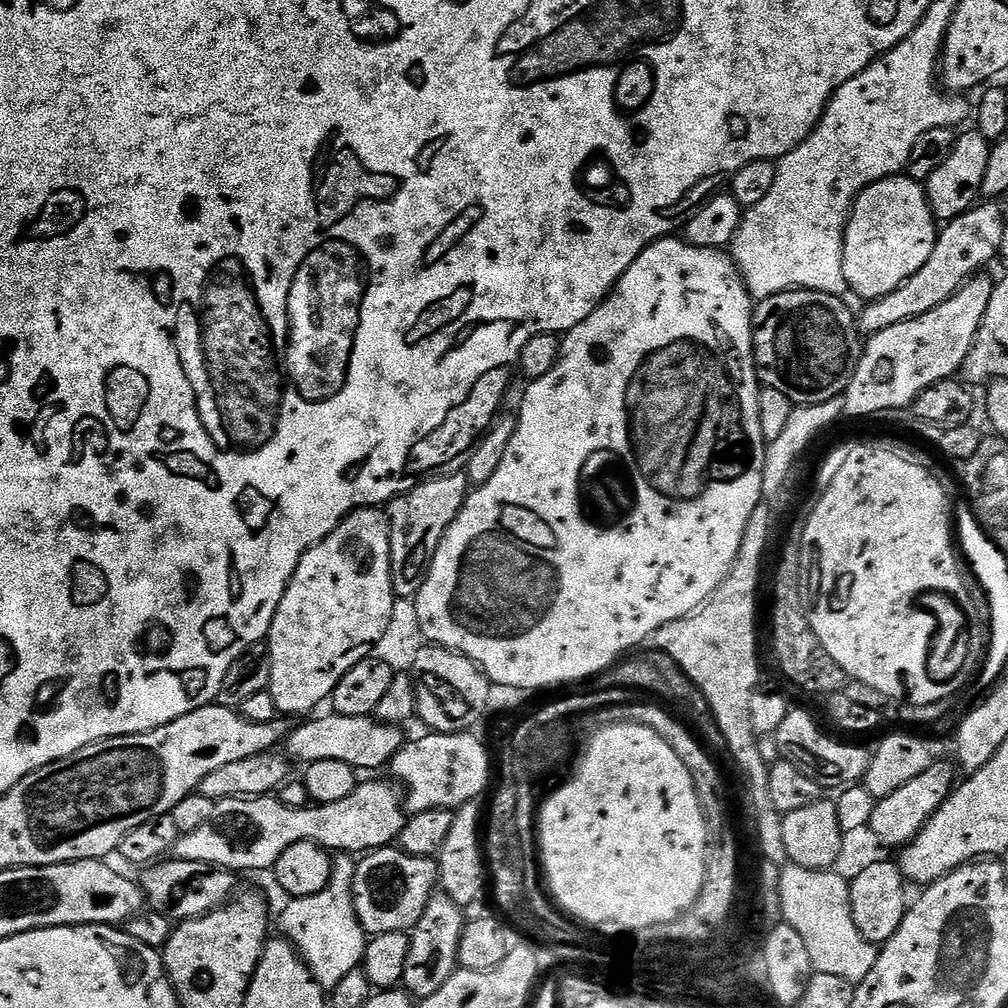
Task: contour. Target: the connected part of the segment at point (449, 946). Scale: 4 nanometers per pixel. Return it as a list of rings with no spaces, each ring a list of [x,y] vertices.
[[[433,895],[426,910],[422,910],[422,918],[418,918],[410,933],[402,987],[417,1001],[436,993],[442,987],[442,982],[449,980],[452,973],[457,971],[458,946],[466,923],[466,916],[460,912],[463,912],[461,905],[454,903],[449,896]]]

